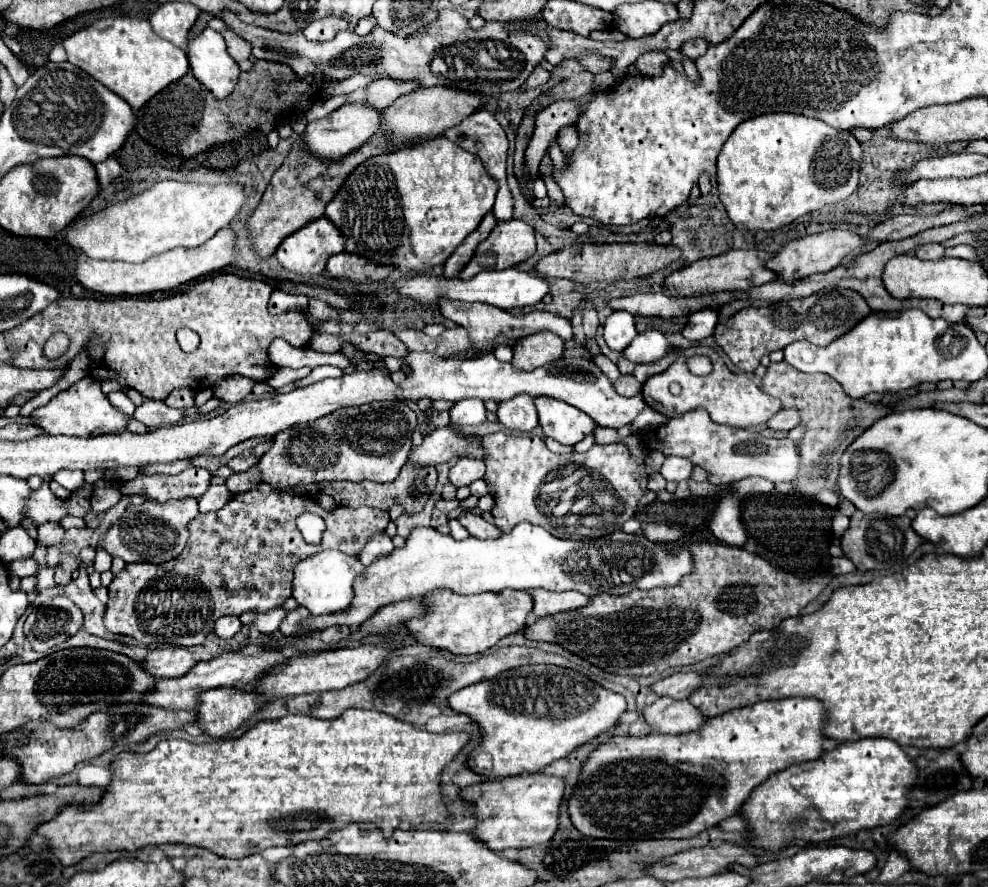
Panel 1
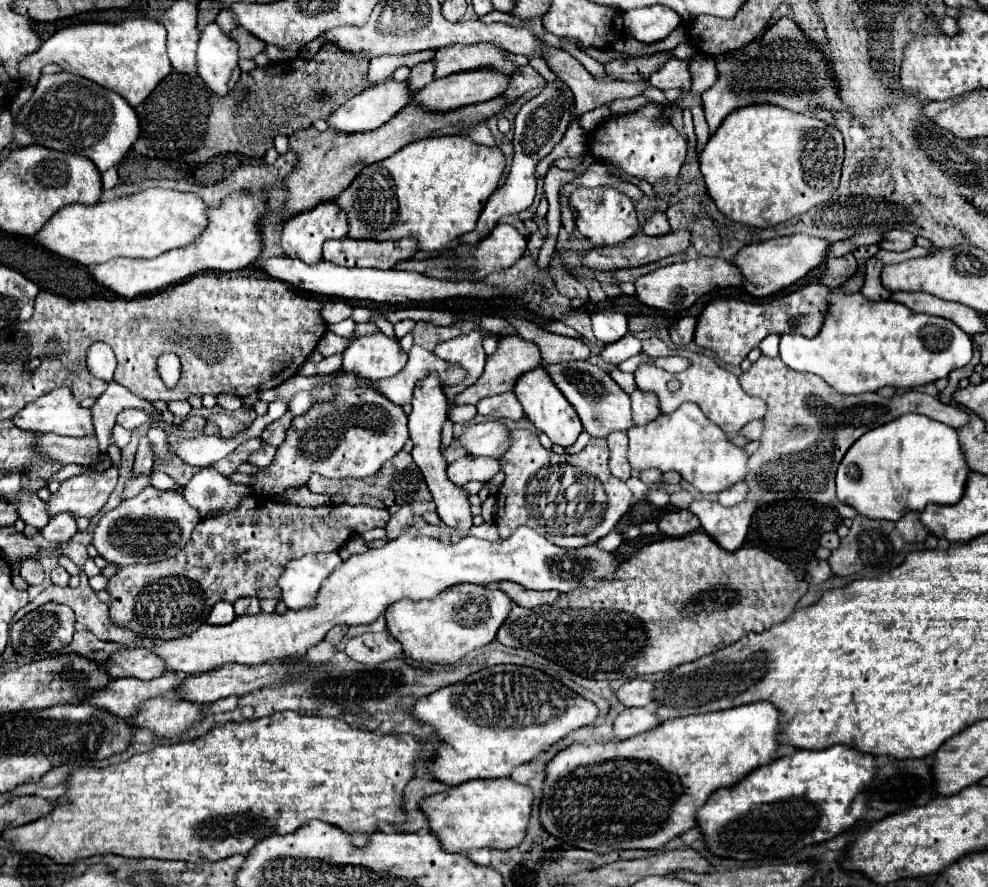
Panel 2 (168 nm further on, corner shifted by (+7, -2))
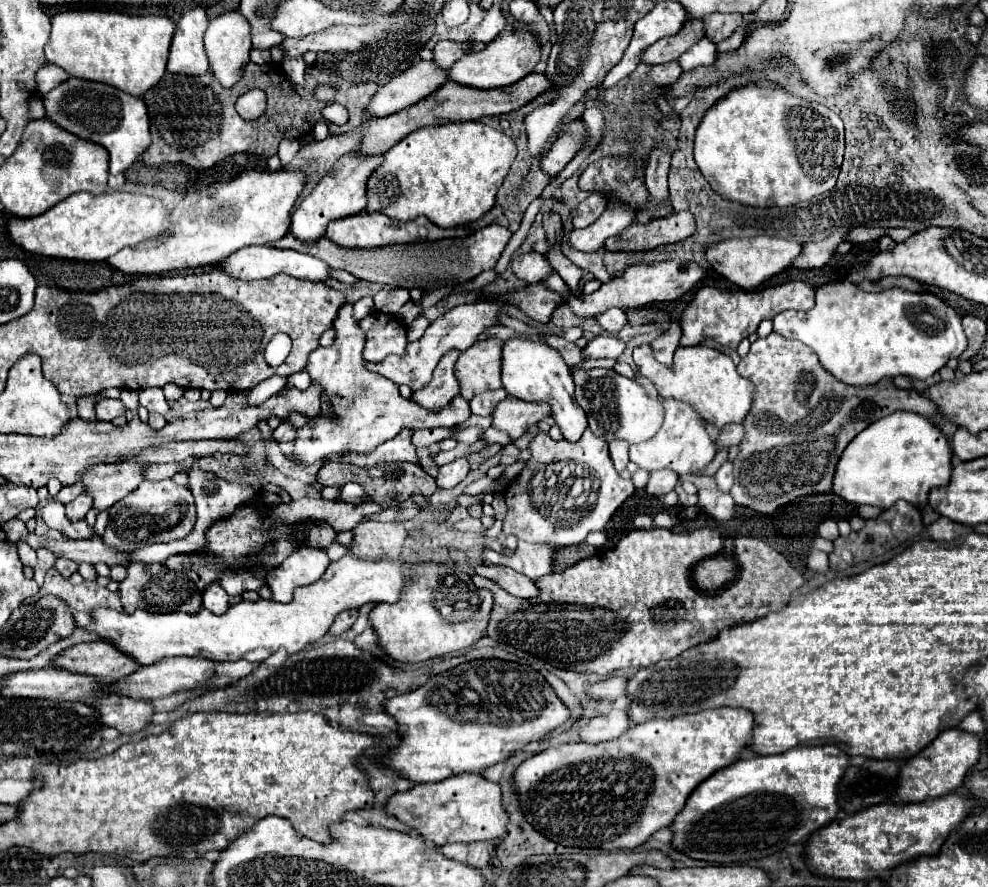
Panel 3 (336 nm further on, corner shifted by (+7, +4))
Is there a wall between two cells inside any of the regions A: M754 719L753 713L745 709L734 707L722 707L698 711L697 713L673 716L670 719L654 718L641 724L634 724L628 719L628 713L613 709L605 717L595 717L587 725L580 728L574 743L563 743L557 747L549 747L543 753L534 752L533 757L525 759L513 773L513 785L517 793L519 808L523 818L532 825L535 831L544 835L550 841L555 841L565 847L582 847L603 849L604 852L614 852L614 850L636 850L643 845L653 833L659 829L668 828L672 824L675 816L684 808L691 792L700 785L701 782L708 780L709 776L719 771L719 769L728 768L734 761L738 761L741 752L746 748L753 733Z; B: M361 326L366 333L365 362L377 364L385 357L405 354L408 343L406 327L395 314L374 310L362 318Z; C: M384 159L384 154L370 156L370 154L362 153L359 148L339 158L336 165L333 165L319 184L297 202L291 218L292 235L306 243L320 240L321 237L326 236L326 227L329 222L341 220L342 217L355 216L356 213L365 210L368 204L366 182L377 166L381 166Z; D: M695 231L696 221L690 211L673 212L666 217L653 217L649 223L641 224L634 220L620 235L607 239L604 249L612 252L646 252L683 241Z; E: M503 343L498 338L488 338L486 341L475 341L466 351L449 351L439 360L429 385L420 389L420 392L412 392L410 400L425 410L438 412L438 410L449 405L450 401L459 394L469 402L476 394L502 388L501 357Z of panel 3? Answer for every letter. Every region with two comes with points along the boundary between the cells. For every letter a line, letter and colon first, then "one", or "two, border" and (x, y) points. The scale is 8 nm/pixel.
A: two, border (634, 724), (623, 733), (609, 740), (594, 743), (575, 740)
B: one
C: one
D: one
E: two, border (462, 352), (453, 365), (453, 373), (459, 385), (459, 393)

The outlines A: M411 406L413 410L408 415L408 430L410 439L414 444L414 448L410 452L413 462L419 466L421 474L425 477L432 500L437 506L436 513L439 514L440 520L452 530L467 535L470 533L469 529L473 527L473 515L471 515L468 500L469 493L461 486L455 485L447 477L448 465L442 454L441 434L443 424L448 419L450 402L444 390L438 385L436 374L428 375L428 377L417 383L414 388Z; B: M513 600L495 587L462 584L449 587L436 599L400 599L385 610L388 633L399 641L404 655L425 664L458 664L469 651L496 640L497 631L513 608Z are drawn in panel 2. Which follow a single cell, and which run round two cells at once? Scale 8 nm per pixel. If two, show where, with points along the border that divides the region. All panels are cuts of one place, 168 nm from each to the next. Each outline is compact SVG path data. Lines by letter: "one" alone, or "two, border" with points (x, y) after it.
A: one
B: one

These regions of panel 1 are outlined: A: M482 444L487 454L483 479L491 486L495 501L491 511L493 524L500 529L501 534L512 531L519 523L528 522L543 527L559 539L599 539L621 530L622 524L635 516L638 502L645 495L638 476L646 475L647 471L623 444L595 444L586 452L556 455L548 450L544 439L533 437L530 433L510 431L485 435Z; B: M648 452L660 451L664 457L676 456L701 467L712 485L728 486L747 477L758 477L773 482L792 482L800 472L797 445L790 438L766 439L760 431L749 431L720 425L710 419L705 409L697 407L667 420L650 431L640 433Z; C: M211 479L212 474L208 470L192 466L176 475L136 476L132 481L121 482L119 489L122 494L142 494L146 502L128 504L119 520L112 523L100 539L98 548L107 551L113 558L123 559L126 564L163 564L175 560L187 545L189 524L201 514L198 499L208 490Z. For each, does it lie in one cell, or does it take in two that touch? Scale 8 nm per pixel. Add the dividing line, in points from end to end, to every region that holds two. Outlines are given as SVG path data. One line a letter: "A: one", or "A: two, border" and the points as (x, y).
A: one
B: one
C: two, border (146, 500), (155, 500), (158, 503), (188, 496), (194, 497), (197, 500)

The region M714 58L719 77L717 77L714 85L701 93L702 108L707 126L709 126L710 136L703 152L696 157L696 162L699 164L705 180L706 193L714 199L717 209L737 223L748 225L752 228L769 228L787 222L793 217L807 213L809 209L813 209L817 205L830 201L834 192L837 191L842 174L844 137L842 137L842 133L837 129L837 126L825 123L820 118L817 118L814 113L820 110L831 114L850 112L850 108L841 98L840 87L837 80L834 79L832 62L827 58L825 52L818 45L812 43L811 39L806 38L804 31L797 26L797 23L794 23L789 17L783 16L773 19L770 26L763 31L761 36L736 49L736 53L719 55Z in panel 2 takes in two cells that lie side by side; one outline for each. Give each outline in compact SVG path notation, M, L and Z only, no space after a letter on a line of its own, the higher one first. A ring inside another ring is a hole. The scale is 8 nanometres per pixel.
M789 17L773 19L761 36L758 36L750 43L736 49L736 53L719 55L714 57L717 68L717 81L706 91L701 93L702 108L704 111L709 133L713 135L719 127L722 127L723 121L732 111L749 107L750 105L777 105L787 109L792 113L803 115L813 115L815 112L850 112L843 98L841 98L840 87L832 70L832 62L827 58L825 52L806 38L801 27L797 26Z
M750 105L732 111L729 116L723 121L722 127L717 129L716 133L709 136L709 141L705 144L703 152L696 157L696 162L700 166L701 173L707 187L707 194L714 199L715 206L723 215L726 215L732 221L748 225L752 228L769 228L777 226L783 222L798 217L803 213L807 213L809 209L817 207L830 201L835 191L837 191L838 183L842 174L843 163L843 140L842 133L837 129L837 126L825 123L820 118L813 115L803 115L800 113L792 113L787 109L778 107L777 105Z

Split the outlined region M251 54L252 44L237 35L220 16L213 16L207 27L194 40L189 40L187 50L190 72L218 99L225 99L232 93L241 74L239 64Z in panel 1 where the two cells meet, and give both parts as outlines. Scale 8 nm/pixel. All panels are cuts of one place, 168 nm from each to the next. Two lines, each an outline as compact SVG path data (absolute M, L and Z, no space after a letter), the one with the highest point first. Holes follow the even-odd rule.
M213 16L207 27L211 27L214 31L222 34L227 43L228 53L238 64L249 59L252 54L252 44L237 35L232 28L224 23L220 16Z
M205 27L194 40L189 40L187 56L190 72L214 97L225 99L232 93L241 69L228 53L221 33Z

